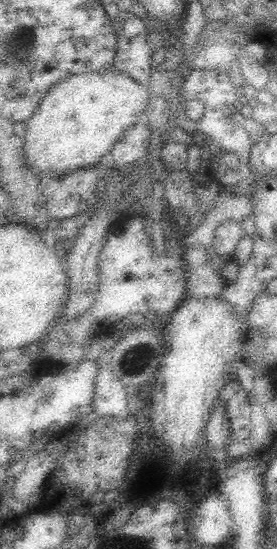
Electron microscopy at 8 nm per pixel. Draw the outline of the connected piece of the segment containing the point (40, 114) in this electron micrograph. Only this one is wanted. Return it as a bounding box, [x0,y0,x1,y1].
[20,66,151,175]

